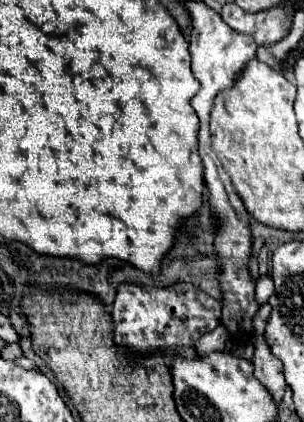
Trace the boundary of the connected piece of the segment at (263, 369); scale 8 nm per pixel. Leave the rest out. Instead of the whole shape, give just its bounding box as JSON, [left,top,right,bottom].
[252,336,286,404]

